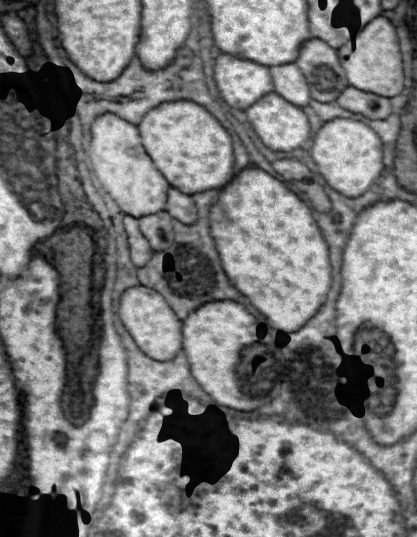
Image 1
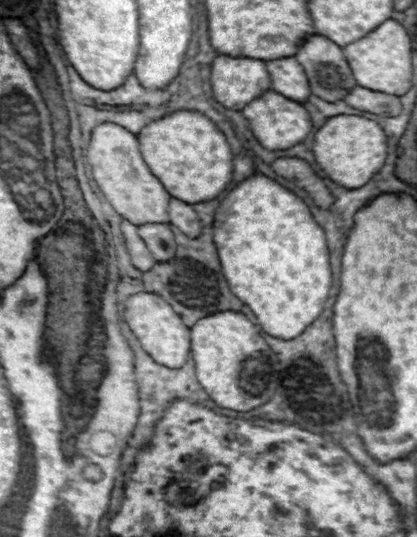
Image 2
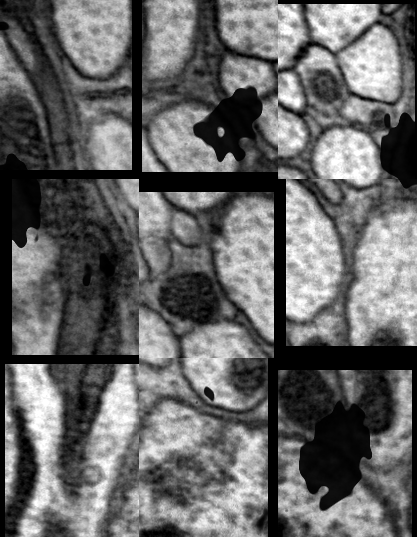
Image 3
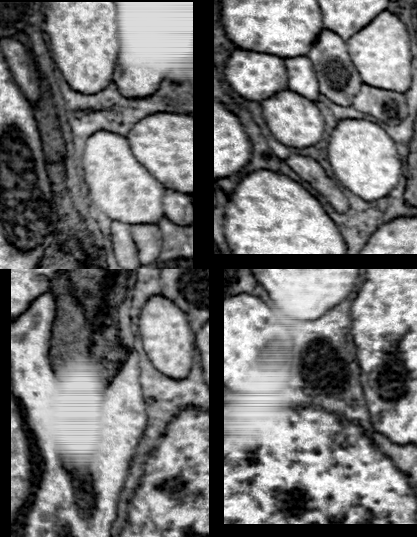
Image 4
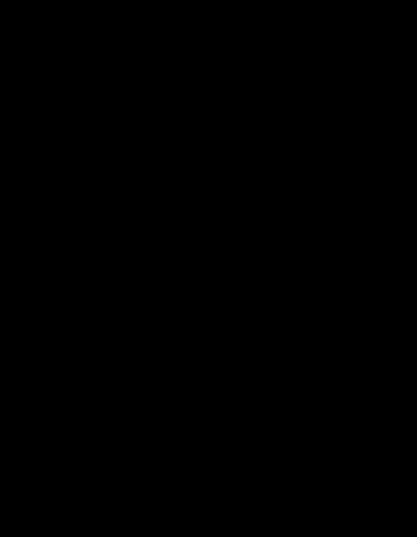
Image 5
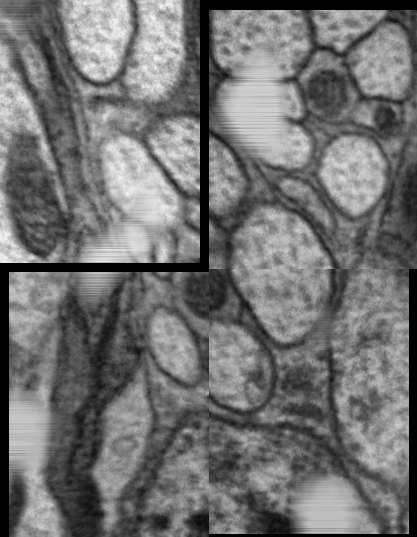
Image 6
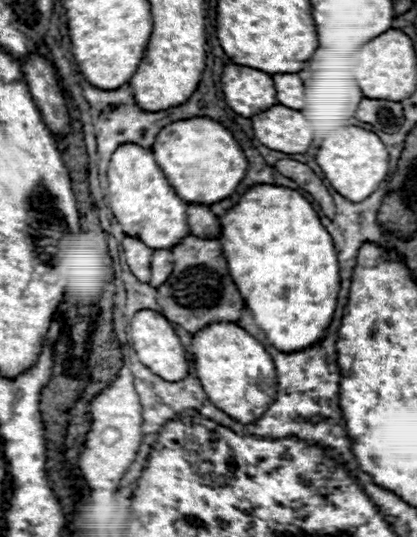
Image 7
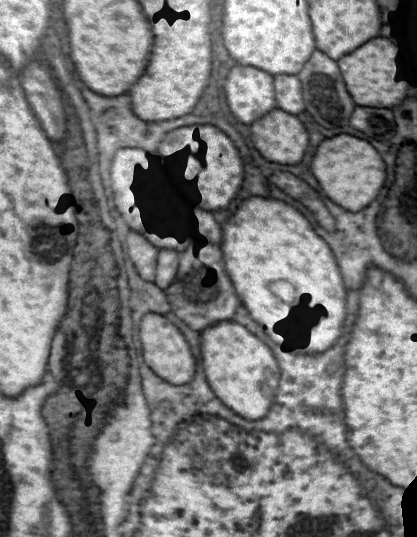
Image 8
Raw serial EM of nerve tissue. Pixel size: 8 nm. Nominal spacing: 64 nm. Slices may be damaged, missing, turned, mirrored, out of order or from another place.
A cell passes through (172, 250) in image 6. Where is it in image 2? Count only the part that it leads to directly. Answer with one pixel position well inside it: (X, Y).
(160, 239)

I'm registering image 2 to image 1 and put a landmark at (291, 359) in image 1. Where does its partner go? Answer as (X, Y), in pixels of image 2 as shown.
(287, 364)

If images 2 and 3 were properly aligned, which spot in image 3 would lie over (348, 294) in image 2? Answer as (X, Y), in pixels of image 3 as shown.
(360, 282)

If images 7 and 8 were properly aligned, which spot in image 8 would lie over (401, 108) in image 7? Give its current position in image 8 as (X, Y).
(391, 114)

